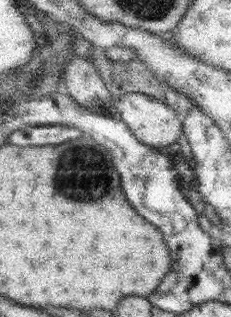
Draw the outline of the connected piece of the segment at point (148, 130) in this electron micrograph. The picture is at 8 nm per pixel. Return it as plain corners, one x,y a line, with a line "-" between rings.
126,93
114,98
121,120
148,146
170,146
183,134
183,117
171,106
142,93

